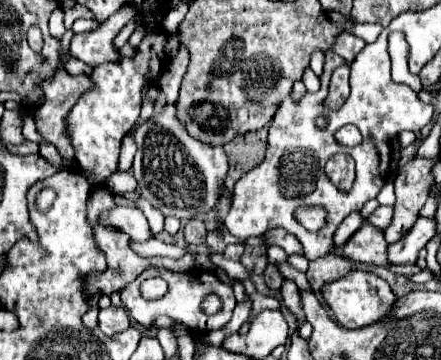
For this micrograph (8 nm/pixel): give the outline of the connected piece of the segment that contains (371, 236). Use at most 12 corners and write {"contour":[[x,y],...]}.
{"contour":[[363,223],[345,245],[333,245],[335,257],[383,265],[383,231]]}

